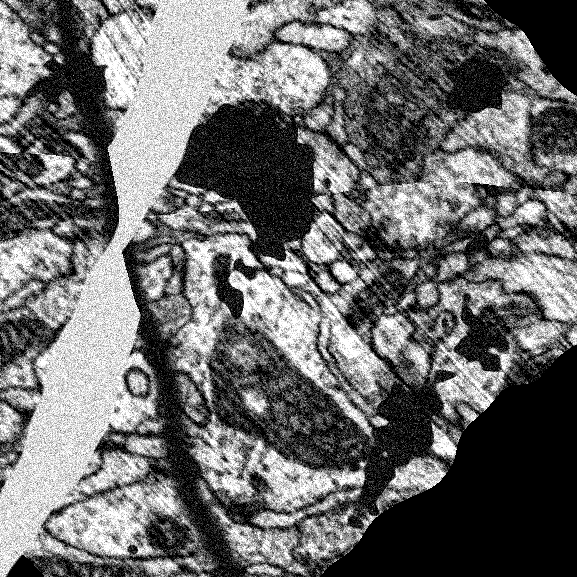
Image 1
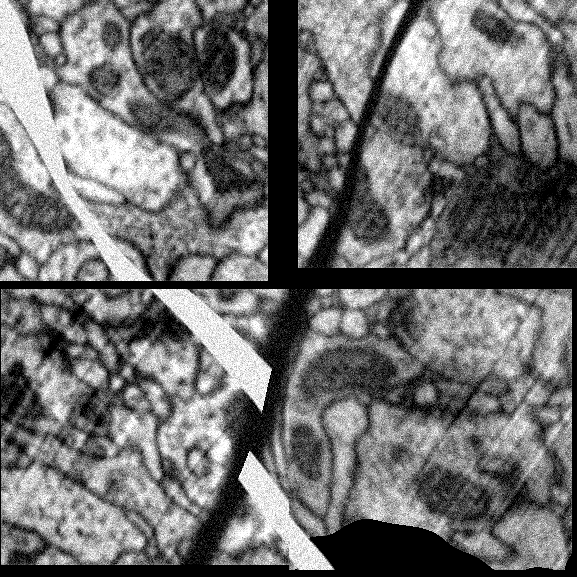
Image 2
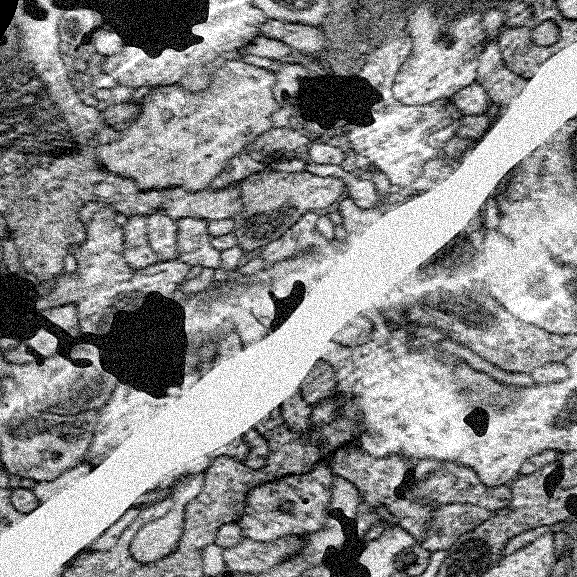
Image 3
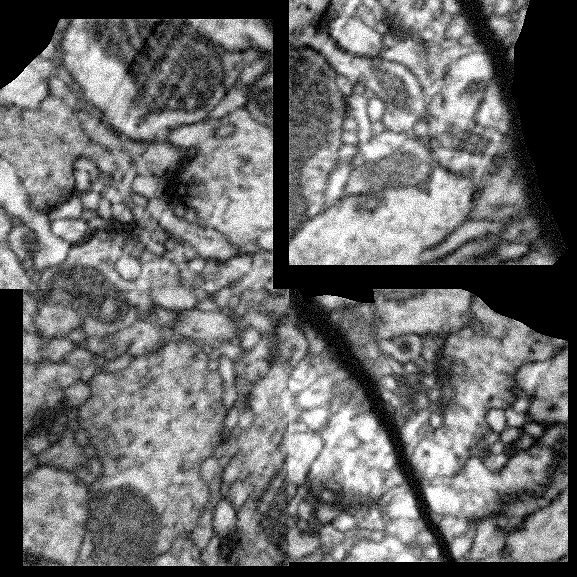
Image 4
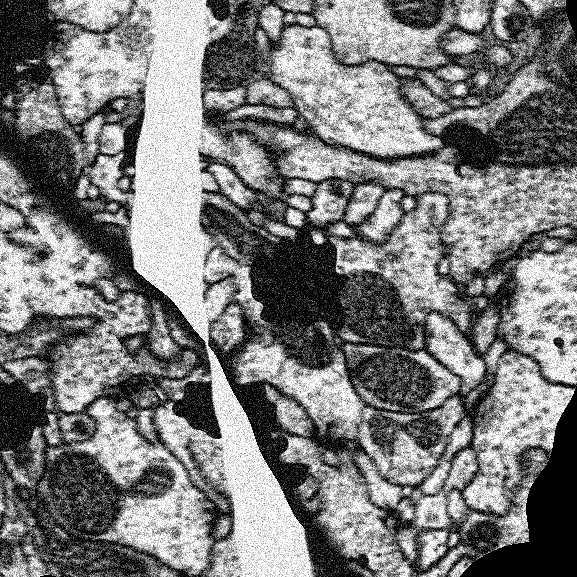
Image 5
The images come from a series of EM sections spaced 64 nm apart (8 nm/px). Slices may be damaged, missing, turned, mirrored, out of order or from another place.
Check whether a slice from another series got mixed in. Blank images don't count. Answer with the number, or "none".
4

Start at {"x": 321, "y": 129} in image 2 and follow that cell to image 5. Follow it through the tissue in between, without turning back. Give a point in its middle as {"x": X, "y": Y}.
{"x": 362, "y": 202}

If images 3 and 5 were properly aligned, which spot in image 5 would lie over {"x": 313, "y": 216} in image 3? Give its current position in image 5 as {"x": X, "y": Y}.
{"x": 212, "y": 169}

